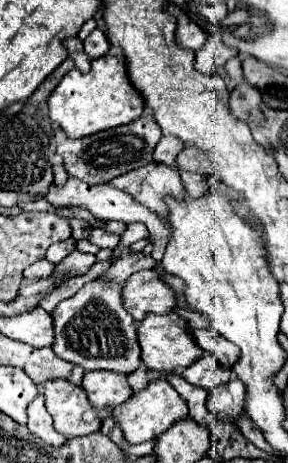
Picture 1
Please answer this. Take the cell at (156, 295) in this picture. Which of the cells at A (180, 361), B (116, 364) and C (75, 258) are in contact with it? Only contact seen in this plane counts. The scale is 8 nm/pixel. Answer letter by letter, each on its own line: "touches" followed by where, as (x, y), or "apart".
A: touches (154, 313)
B: touches (124, 305)
C: apart

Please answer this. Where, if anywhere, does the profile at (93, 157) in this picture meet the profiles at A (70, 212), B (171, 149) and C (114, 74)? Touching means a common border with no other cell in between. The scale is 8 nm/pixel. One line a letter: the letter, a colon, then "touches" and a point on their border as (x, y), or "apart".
A: apart
B: touches (155, 148)
C: touches (95, 132)

